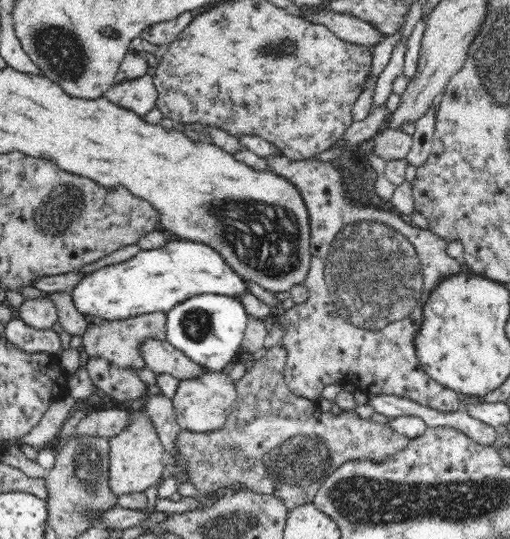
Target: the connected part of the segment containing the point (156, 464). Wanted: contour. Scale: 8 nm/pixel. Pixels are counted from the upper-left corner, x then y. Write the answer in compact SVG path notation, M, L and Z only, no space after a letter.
M141 408L131 411L134 415L130 425L117 436L108 439L110 442L109 485L112 493L117 496L145 493L150 486L160 483L161 474L167 463L166 448L159 435L155 433L153 423L143 415Z

